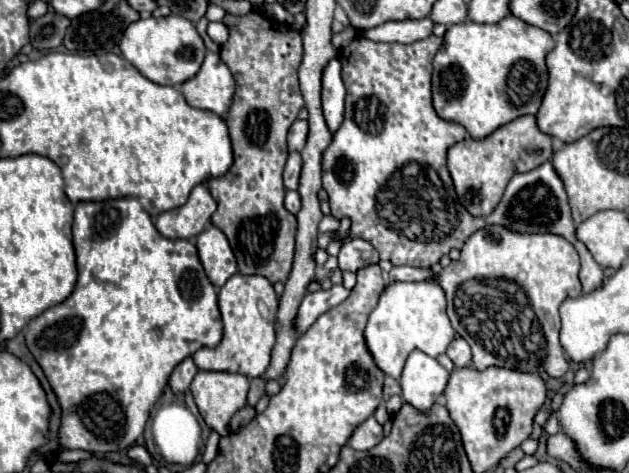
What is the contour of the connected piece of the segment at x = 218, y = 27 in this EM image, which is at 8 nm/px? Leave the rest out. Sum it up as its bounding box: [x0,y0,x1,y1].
[208,22,228,44]

